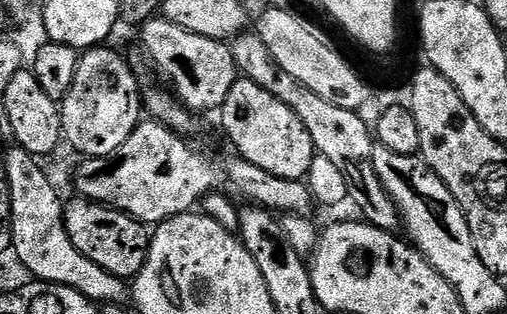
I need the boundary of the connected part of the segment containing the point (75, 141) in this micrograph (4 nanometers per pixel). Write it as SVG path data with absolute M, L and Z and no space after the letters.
M108 47L88 49L79 58L77 76L67 96L62 98L63 135L84 158L107 157L117 152L138 127L145 101L131 65Z

